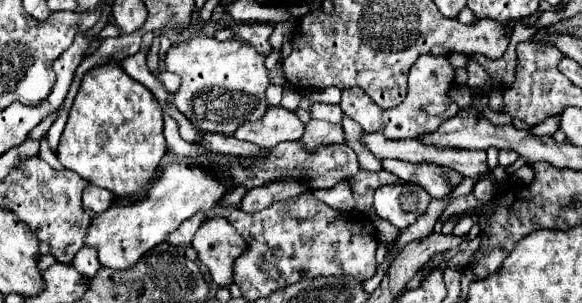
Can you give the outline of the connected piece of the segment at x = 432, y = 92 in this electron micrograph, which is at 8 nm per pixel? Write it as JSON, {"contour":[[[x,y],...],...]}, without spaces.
{"contour":[[[423,54],[409,72],[409,92],[405,102],[391,110],[377,106],[361,88],[347,88],[341,94],[341,110],[353,118],[365,132],[381,132],[391,140],[399,138],[417,138],[421,134],[435,132],[445,120],[453,118],[459,112],[459,106],[449,98],[449,90],[455,82],[455,68],[449,62],[449,56],[429,56]]]}

